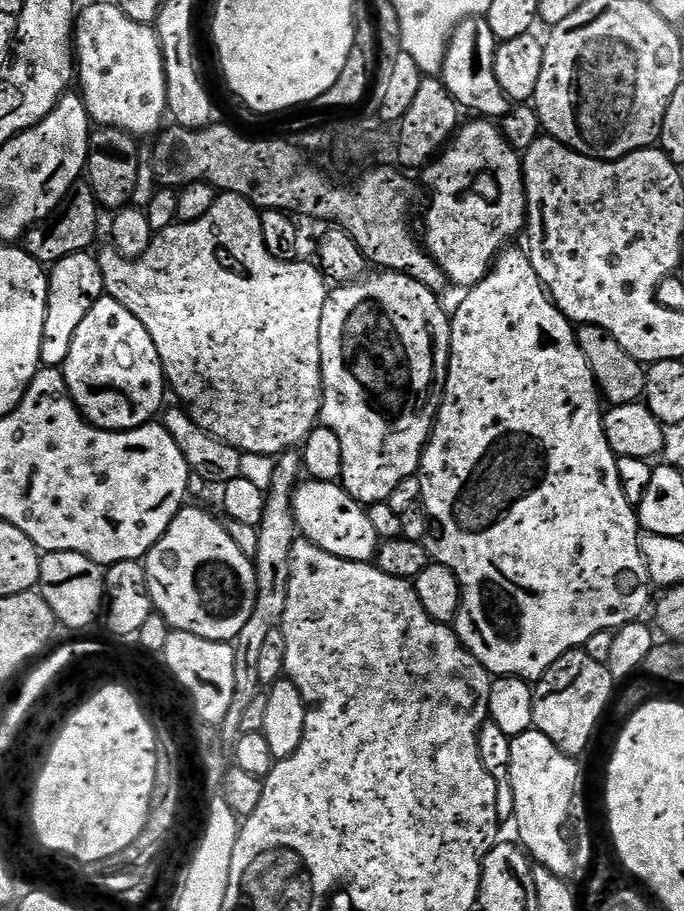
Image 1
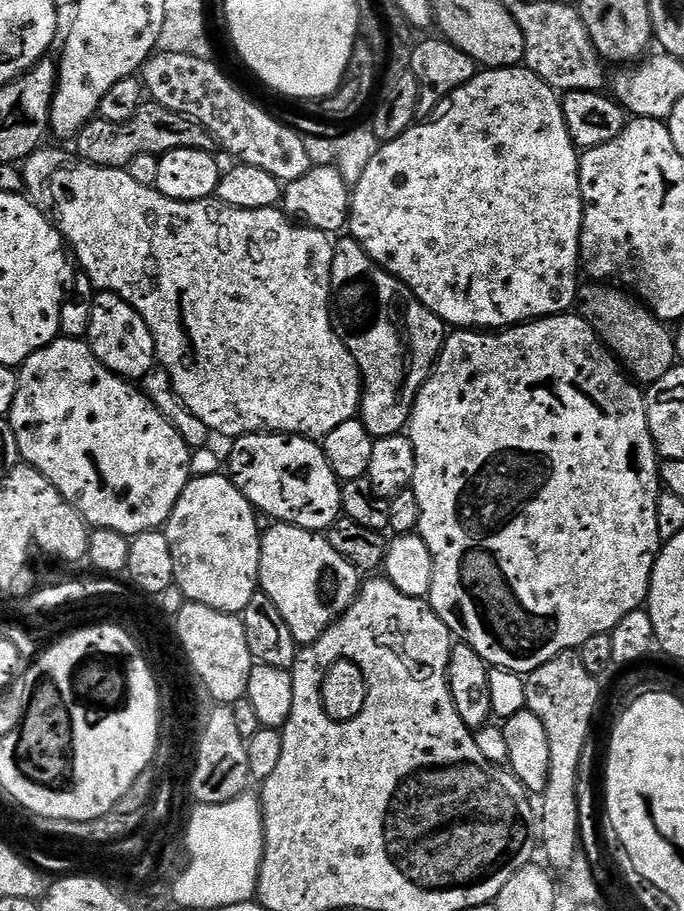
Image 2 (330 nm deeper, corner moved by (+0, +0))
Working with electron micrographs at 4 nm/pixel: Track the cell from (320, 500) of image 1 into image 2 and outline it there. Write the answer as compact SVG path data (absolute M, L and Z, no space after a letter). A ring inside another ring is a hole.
M255 432L231 441L232 453L226 456L226 472L233 486L246 497L257 512L265 512L281 524L293 524L307 532L327 533L341 519L341 481L328 464L323 447L307 436L286 436L275 432Z

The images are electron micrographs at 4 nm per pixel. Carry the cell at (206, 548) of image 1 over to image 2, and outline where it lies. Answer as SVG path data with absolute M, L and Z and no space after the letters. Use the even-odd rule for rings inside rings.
M227 475L197 476L188 481L186 490L182 490L167 524L162 529L170 542L170 554L174 557L175 587L182 590L185 601L210 606L219 612L243 614L260 583L262 534L258 530L256 513L256 509L233 486Z

